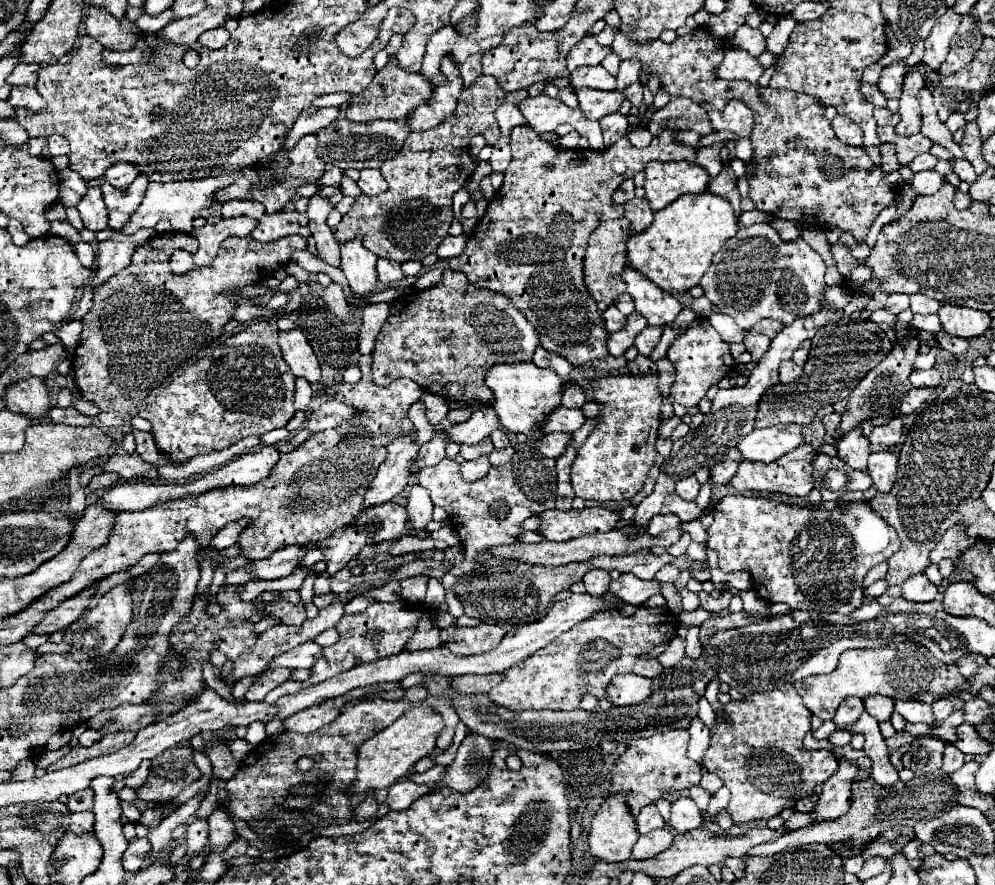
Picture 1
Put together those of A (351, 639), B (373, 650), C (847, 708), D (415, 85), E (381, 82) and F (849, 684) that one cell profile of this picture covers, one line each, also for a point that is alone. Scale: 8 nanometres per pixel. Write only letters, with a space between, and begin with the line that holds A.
A B
C
D E
F

